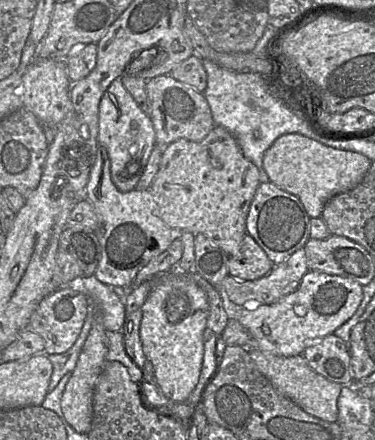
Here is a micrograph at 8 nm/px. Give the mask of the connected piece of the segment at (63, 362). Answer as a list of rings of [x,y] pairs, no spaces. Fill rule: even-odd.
[[[90,304],[90,309],[85,319],[85,323],[74,345],[62,354],[47,354],[48,359],[53,365],[53,372],[50,378],[48,392],[51,392],[56,388],[66,373],[72,373],[75,369],[82,347],[91,330],[92,323],[93,309]]]

